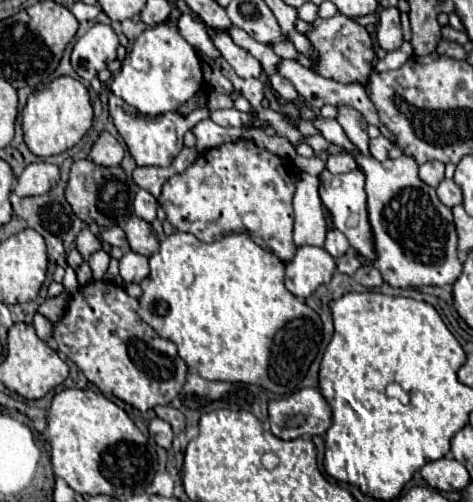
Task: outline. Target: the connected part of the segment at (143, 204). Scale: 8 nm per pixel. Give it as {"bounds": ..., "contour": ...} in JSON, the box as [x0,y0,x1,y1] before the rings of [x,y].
{"bounds":[133,189,159,223],"contour":[[[141,189],[141,191],[137,193],[137,197],[135,197],[133,207],[135,207],[135,215],[137,215],[137,217],[141,217],[141,219],[145,219],[147,223],[151,223],[151,221],[157,217],[159,201],[157,201],[149,191]]]}

